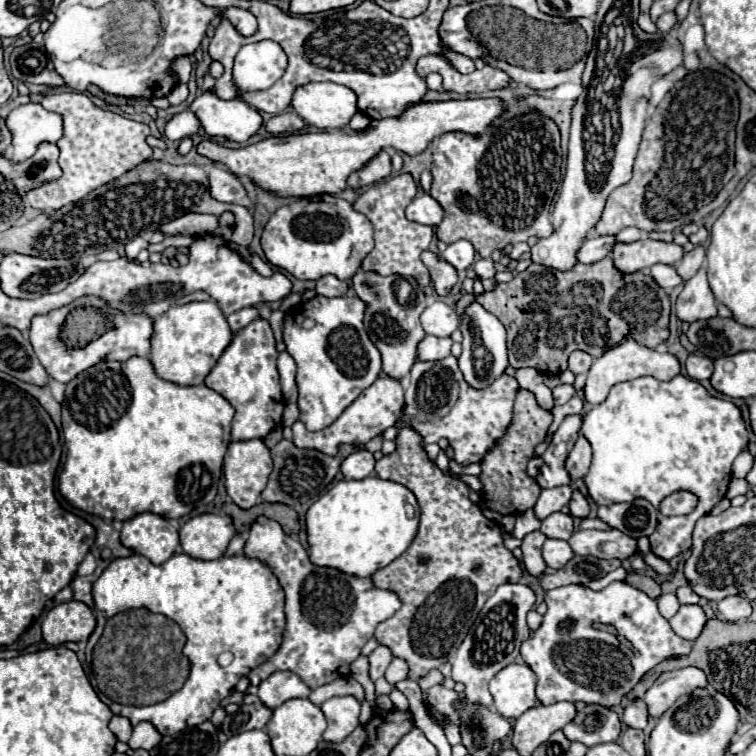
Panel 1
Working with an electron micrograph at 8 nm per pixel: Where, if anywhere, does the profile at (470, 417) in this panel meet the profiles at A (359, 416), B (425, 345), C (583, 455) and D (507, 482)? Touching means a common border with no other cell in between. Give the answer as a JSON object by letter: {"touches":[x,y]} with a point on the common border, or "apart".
{"A":{"touches":[403,398]},"B":{"touches":[434,360]},"C":"apart","D":{"touches":[505,428]}}

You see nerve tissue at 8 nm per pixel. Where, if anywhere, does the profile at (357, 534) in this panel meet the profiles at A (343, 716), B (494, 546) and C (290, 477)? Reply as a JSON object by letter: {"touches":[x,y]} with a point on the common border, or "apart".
{"A":"apart","B":{"touches":[418,517]},"C":{"touches":[320,496]}}

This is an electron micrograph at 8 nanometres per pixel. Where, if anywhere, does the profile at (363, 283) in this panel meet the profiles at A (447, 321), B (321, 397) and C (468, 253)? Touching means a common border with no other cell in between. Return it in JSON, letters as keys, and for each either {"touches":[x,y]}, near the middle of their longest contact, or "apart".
{"A":{"touches":[420,319]},"B":{"touches":[368,333]},"C":"apart"}

